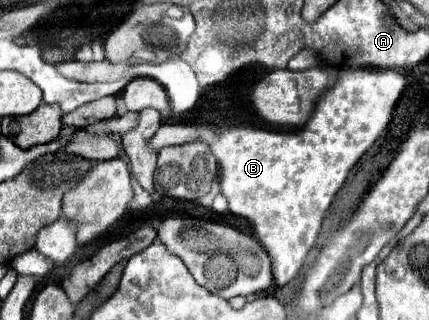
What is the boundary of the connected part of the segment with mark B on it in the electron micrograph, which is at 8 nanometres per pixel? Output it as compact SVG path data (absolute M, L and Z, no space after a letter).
M344 67L338 73L338 81L328 87L316 101L310 119L304 127L296 131L266 131L254 127L234 127L234 129L212 129L200 125L172 125L164 123L152 137L152 147L160 151L166 145L180 145L192 139L200 139L204 131L204 141L212 147L216 161L220 165L220 187L222 195L228 199L228 209L234 215L246 217L254 225L254 235L260 239L262 247L272 259L272 273L278 287L288 285L300 271L308 251L320 233L324 213L328 211L334 195L344 185L350 169L356 161L374 145L392 119L392 111L400 93L406 85L406 77L398 69L350 69Z

